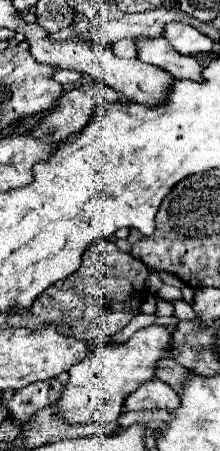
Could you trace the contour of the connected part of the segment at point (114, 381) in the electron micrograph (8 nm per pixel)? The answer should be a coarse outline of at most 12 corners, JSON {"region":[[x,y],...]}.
{"region":[[167,326],[137,330],[69,368],[57,408],[111,424],[171,356]]}

